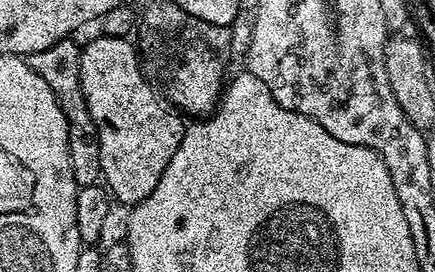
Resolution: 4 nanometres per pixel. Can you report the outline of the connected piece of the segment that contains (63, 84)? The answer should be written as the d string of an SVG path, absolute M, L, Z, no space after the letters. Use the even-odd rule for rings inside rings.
M66 39L56 41L51 47L30 53L27 57L31 71L35 71L35 75L39 75L43 83L47 83L47 87L51 87L51 95L55 95L65 116L71 171L75 175L78 186L96 185L102 180L99 163L99 131L95 127L95 119L91 119L91 111L87 111L87 99L83 99L83 87L79 79L81 50L80 44L76 45L73 39Z

